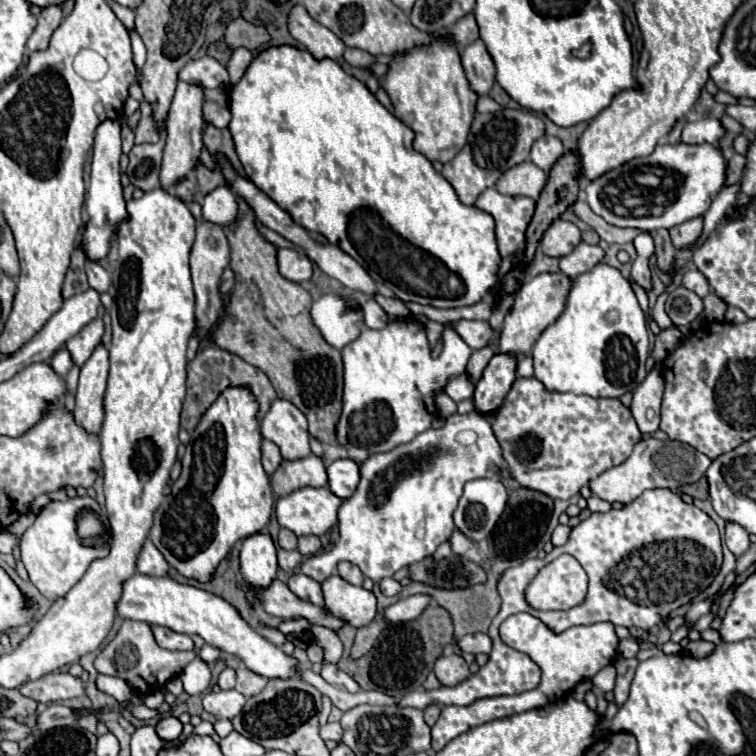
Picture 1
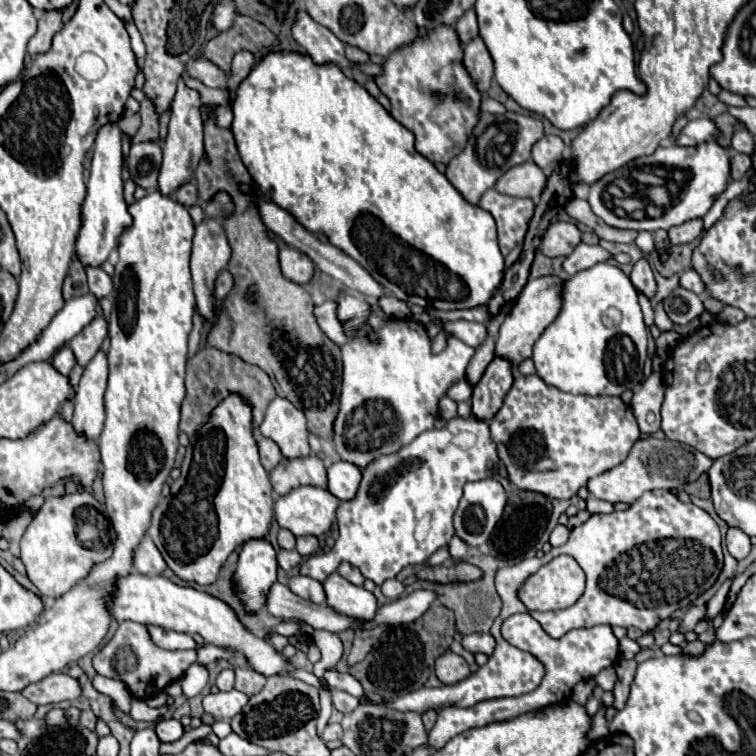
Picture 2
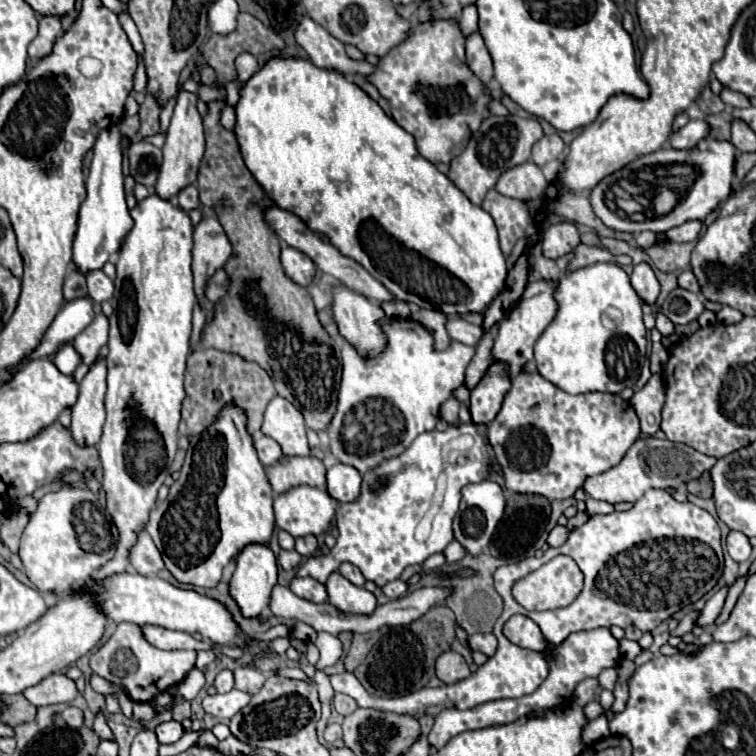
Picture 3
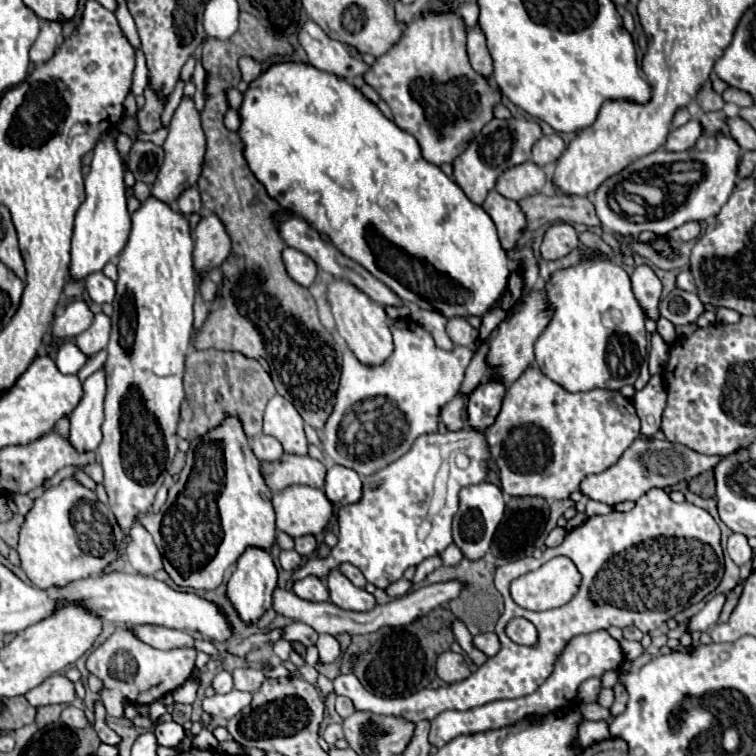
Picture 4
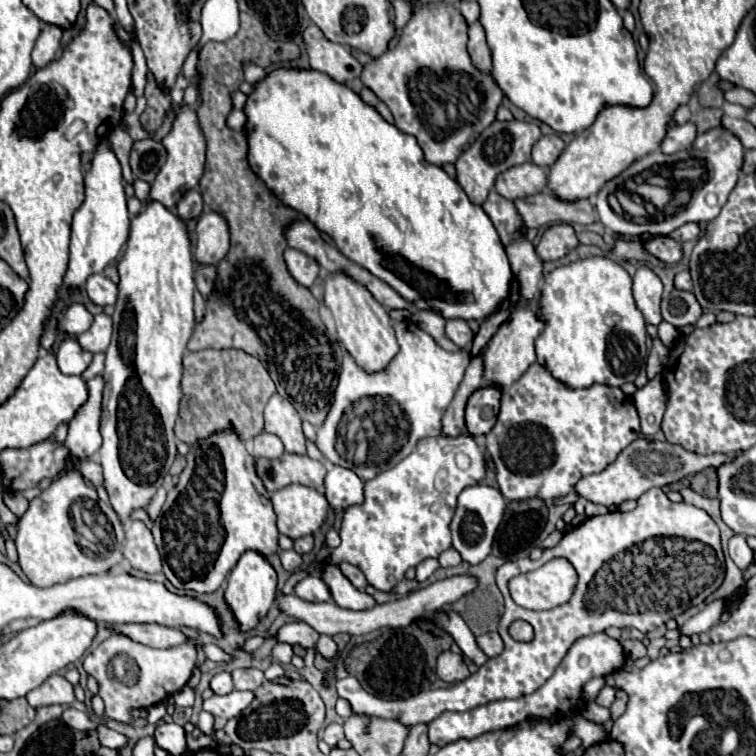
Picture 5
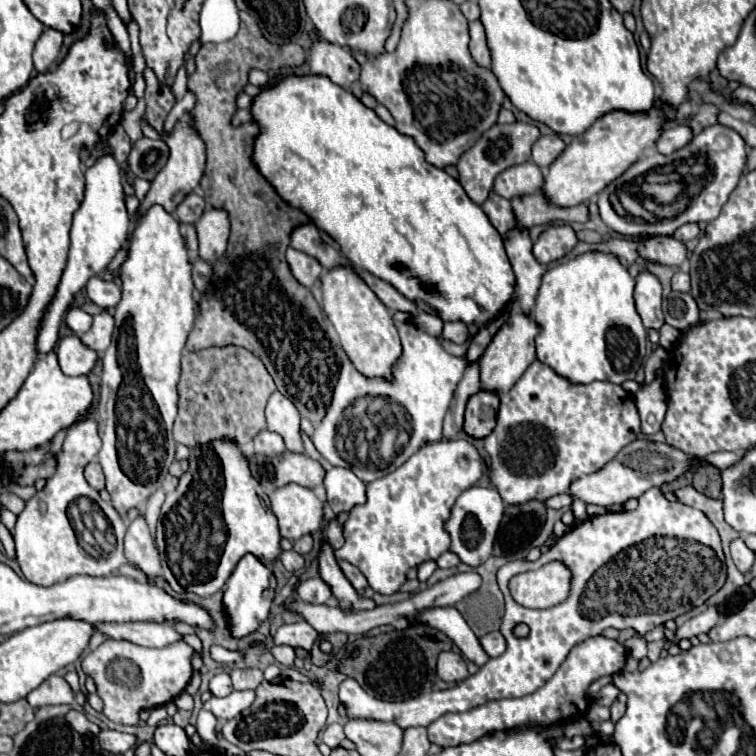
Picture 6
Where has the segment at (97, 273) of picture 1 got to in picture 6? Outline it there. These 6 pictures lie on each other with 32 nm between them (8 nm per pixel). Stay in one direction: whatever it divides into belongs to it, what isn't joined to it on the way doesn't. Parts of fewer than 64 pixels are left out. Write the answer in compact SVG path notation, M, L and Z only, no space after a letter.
M92 276L86 284L88 296L94 304L102 308L114 308L120 302L120 286L110 282L110 280L100 280L98 276Z

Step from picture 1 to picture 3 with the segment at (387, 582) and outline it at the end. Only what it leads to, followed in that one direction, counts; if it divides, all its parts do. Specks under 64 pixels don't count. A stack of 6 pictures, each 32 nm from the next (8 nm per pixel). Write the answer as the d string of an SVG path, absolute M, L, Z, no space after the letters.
M400 579L394 580L394 582L388 582L388 584L384 584L384 588L382 588L382 592L388 596L388 598L400 598L407 593L408 583L402 581Z

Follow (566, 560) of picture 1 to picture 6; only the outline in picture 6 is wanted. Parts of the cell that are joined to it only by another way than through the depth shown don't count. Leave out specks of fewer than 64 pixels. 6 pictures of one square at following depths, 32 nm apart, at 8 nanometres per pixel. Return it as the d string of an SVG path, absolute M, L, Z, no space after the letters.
M548 562L538 570L518 574L510 580L512 598L526 608L552 608L568 598L572 572L560 562Z

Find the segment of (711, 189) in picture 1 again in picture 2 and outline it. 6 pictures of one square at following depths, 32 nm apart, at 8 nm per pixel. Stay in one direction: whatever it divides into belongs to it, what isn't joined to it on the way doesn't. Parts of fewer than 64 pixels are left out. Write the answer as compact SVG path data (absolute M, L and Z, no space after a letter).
M704 142L704 144L692 146L692 148L680 148L676 144L674 146L660 146L654 154L644 156L644 158L638 158L638 160L632 162L632 166L636 166L636 168L640 168L644 164L672 164L672 168L676 168L676 170L680 170L680 168L692 168L692 180L688 180L688 188L684 188L684 196L680 196L680 200L676 200L670 208L666 208L662 216L633 220L630 216L620 217L614 214L612 210L604 208L604 202L602 202L604 178L602 178L602 180L598 180L596 184L590 186L588 204L590 204L592 212L596 216L600 216L606 224L610 224L614 228L628 228L628 230L638 230L638 232L640 230L654 232L654 230L660 230L660 228L668 230L668 228L678 226L678 224L682 224L686 220L692 220L692 218L704 218L704 214L714 204L714 200L726 190L726 186L730 182L730 156L728 156L728 148L722 148L716 142Z

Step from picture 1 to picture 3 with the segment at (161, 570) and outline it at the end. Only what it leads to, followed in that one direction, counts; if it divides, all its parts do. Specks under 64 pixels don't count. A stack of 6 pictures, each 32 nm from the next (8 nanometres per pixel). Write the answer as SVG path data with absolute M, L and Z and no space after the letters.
M146 530L140 532L138 542L130 550L130 564L132 564L132 568L136 572L140 572L144 576L154 576L154 574L158 574L164 568L162 554L154 546L154 542L148 536Z

